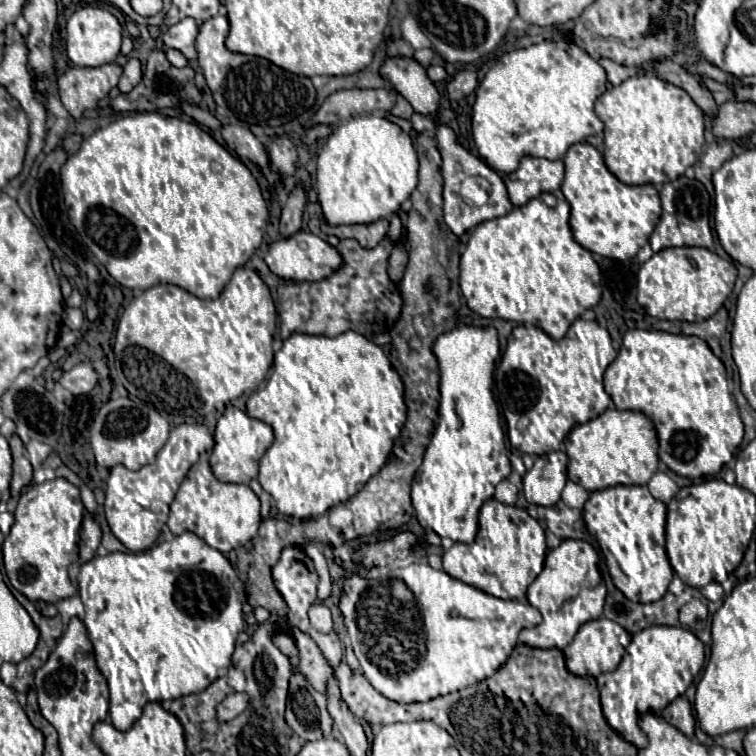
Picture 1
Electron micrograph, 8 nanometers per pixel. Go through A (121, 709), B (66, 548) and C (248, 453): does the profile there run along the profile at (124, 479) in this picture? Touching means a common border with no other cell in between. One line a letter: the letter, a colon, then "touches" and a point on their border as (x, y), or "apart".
A: touches (139, 551)
B: apart
C: touches (214, 442)

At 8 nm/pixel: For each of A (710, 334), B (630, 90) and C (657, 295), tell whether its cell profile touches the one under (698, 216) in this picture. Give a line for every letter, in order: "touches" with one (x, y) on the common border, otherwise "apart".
A: apart
B: touches (671, 180)
C: touches (684, 246)

